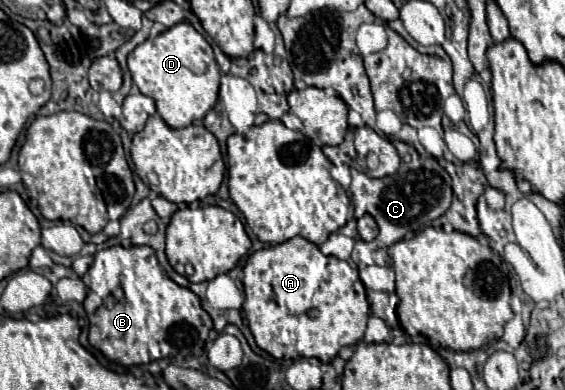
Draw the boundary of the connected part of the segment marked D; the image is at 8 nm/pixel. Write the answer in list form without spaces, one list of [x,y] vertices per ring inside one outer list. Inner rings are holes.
[[[187,22],[175,24],[173,28],[161,32],[159,36],[155,36],[153,40],[145,40],[143,44],[139,44],[129,54],[129,70],[131,70],[135,86],[141,90],[141,94],[155,100],[157,112],[161,114],[161,118],[171,128],[185,128],[185,126],[193,124],[195,120],[201,120],[217,102],[221,70],[215,62],[215,56],[213,56],[213,50],[211,50],[209,42]]]

